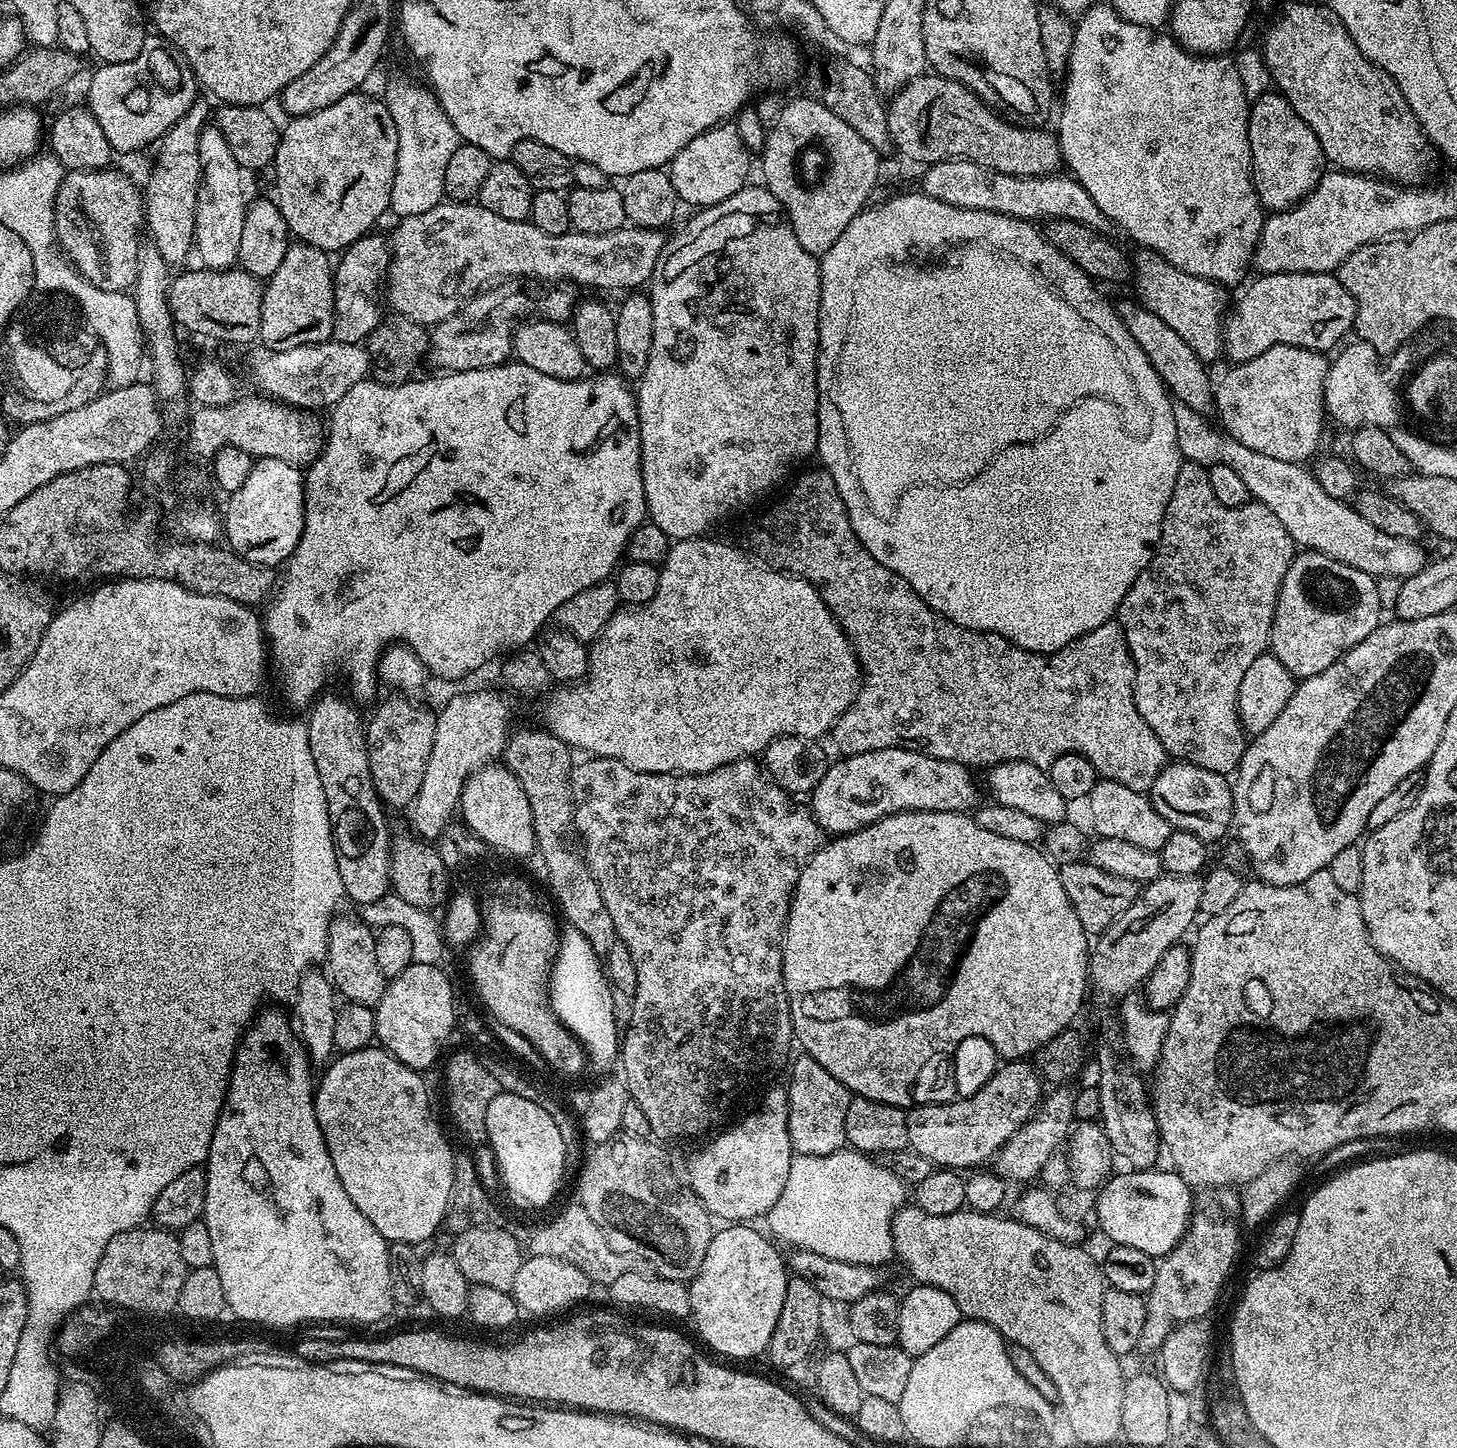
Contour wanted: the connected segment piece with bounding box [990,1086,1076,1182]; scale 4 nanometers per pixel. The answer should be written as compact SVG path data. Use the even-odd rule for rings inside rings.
M1056 1086L1052 1093L1040 1101L1036 1113L996 1151L990 1161L991 1171L998 1173L1006 1182L1032 1180L1052 1160L1056 1147L1065 1143L1066 1137L1076 1120L1074 1102L1076 1092L1068 1086Z

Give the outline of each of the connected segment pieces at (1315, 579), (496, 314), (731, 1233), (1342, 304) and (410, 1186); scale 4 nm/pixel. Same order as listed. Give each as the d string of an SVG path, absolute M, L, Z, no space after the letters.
M1301 551L1292 557L1290 570L1286 570L1286 578L1282 578L1282 586L1278 594L1278 602L1274 610L1274 622L1272 623L1272 639L1270 651L1272 655L1290 670L1297 678L1313 676L1326 666L1334 663L1338 657L1350 651L1362 638L1366 638L1382 622L1380 616L1380 588L1377 577L1354 566L1344 565L1326 554Z
M492 286L487 290L477 292L457 315L444 320L431 329L426 360L429 365L432 363L436 367L433 369L444 372L461 372L462 370L478 370L479 368L493 368L499 364L507 364L513 355L513 332L533 313L541 320L557 322L571 321L574 315L572 296L564 289L567 287L549 287L552 289L537 304L524 292L515 292L512 288L496 287L500 286Z
M744 1222L721 1228L721 1232L713 1231L706 1258L702 1258L702 1266L688 1284L690 1320L696 1323L697 1334L713 1348L713 1353L721 1352L729 1356L724 1357L729 1361L763 1357L770 1334L778 1326L778 1314L782 1314L790 1272L782 1252L780 1256L777 1245L763 1231L755 1232Z
M1269 272L1255 278L1237 300L1235 297L1224 318L1223 355L1229 356L1233 365L1250 362L1250 358L1258 358L1258 354L1266 354L1266 350L1279 344L1327 353L1328 348L1335 349L1345 339L1343 336L1353 331L1356 299L1342 286L1339 275Z
M369 1046L362 1050L337 1055L323 1069L322 1073L324 1073L324 1077L321 1080L319 1077L314 1088L316 1117L318 1118L318 1126L324 1135L326 1146L330 1150L334 1170L338 1170L338 1178L342 1182L346 1194L350 1194L350 1202L354 1202L354 1206L358 1206L358 1210L362 1210L362 1214L366 1214L366 1218L370 1218L374 1230L378 1230L378 1234L382 1234L385 1240L389 1242L397 1240L398 1242L406 1242L417 1246L423 1245L423 1240L428 1240L436 1231L441 1231L447 1199L450 1196L451 1183L454 1181L455 1166L453 1160L454 1149L452 1150L451 1146L448 1145L448 1140L444 1137L444 1132L440 1129L440 1124L436 1121L435 1114L432 1113L432 1100L428 1097L428 1088L424 1085L423 1078L420 1077L423 1075L417 1069L398 1062L398 1058L394 1058L379 1046Z

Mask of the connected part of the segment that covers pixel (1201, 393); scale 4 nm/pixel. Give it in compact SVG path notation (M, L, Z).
M1131 299L1129 300L1119 301L1116 304L1116 312L1126 322L1126 330L1130 330L1130 335L1138 341L1138 346L1142 346L1146 358L1150 358L1150 366L1154 366L1154 370L1158 370L1158 378L1162 378L1171 399L1185 404L1191 410L1203 414L1211 413L1214 408L1214 380L1208 377L1208 372L1204 369L1207 368L1205 361L1200 360L1198 354L1194 354L1194 350L1190 350L1190 346L1186 346L1186 342L1182 342L1182 337L1171 326L1166 326L1166 322L1162 322L1162 318L1158 318L1158 314L1150 314L1150 310L1139 307Z

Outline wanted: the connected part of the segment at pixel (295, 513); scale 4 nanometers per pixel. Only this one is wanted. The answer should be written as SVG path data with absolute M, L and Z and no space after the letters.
M259 457L246 482L227 497L228 509L222 512L222 536L227 547L252 564L275 569L294 554L304 525L304 478L301 469L286 466L278 458Z

